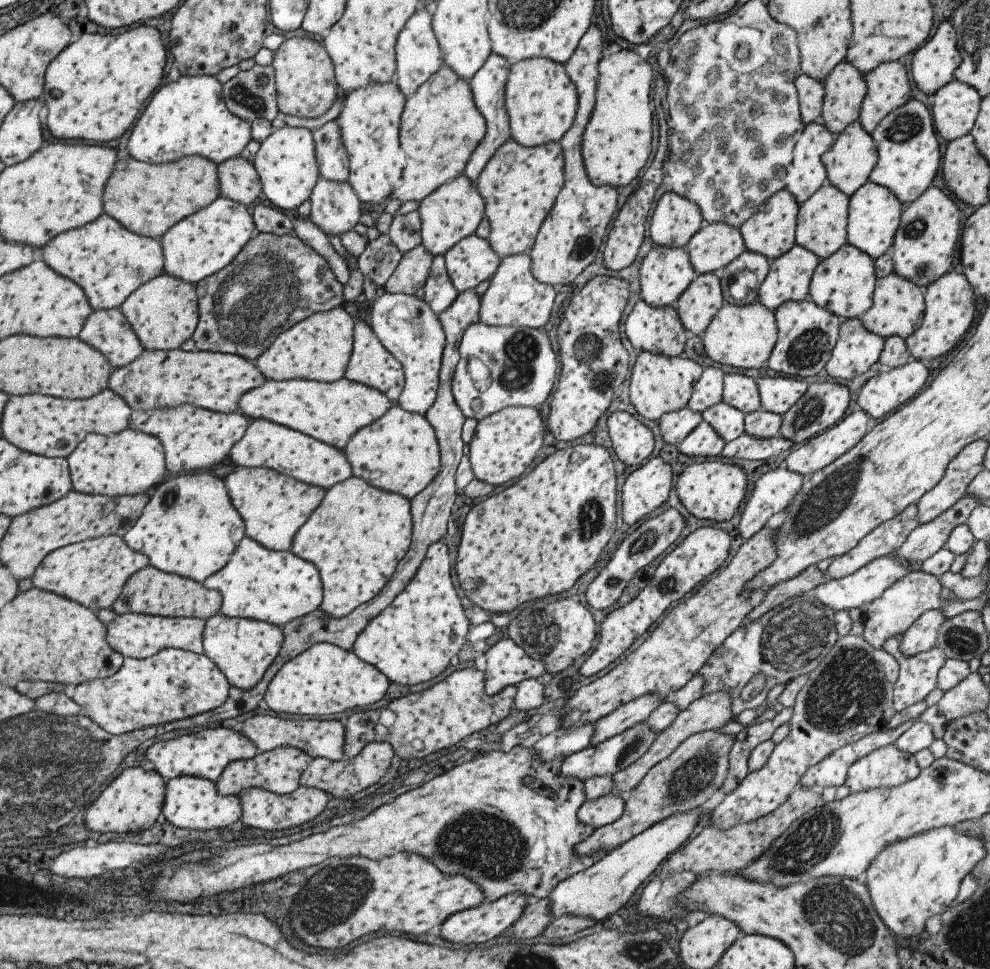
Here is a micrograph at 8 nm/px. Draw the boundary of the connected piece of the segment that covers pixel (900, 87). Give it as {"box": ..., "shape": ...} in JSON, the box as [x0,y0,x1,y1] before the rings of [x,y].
{"box":[859,61,912,134],"shape":[[[888,61],[865,74],[867,93],[864,97],[859,121],[868,134],[894,109],[912,98],[908,72],[902,63]]]}

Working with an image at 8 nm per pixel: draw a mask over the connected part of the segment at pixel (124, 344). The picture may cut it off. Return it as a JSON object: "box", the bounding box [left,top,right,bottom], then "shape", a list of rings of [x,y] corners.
{"box":[78,308,144,369],"shape":[[[119,308],[92,311],[78,338],[104,354],[114,369],[134,362],[144,352]]]}

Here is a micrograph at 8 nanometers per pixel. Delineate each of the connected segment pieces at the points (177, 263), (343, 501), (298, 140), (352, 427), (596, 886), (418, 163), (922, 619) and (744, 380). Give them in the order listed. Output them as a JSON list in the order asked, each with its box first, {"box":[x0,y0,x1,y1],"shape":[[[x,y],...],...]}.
[{"box":[161,196,254,285],"shape":[[[220,196],[206,208],[177,222],[161,236],[163,270],[196,285],[231,263],[252,238],[254,228],[252,215],[245,204]]]},{"box":[290,475,413,618],"shape":[[[352,475],[327,490],[320,506],[296,532],[290,550],[312,562],[319,570],[323,584],[323,601],[319,608],[334,618],[350,614],[357,606],[372,600],[392,578],[398,562],[410,548],[413,533],[411,500],[369,485]]]},{"box":[253,125,322,214],"shape":[[[286,125],[275,130],[261,142],[253,165],[259,174],[264,196],[277,209],[291,214],[296,212],[304,200],[310,198],[314,185],[322,178],[316,158],[313,132],[305,127]]]},{"box":[239,376,394,451],"shape":[[[345,376],[333,383],[290,379],[267,381],[258,388],[243,394],[239,400],[239,412],[248,419],[266,419],[286,428],[300,431],[324,444],[343,451],[352,436],[383,417],[394,406],[387,394],[375,388],[354,382]]]},{"box":[548,808,701,922],"shape":[[[701,808],[671,814],[612,849],[590,868],[559,882],[548,896],[551,900],[553,918],[578,915],[592,917],[595,922],[609,918],[630,900],[634,892],[652,876],[652,872],[660,866],[661,862],[666,861],[670,854],[683,846],[684,842],[690,838],[692,830],[696,828],[700,814]]]},{"box":[390,65,487,200],"shape":[[[442,65],[416,92],[407,98],[401,114],[399,139],[408,163],[403,182],[390,198],[422,200],[464,172],[467,162],[487,133],[486,121],[476,106],[468,80]]]},{"box":[901,609,946,655],"shape":[[[928,609],[907,628],[901,639],[901,651],[915,655],[929,651],[937,643],[940,625],[946,620],[940,609]]]},{"box":[723,373,762,415],"shape":[[[739,373],[724,375],[723,401],[745,415],[762,409],[757,381]]]}]

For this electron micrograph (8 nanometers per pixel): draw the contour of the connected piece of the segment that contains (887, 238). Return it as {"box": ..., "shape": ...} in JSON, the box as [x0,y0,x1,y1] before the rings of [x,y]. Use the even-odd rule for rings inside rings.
{"box":[847,181,902,260],"shape":[[[868,181],[849,197],[849,217],[847,224],[847,242],[876,260],[890,251],[895,234],[901,221],[902,203],[886,187]]]}

